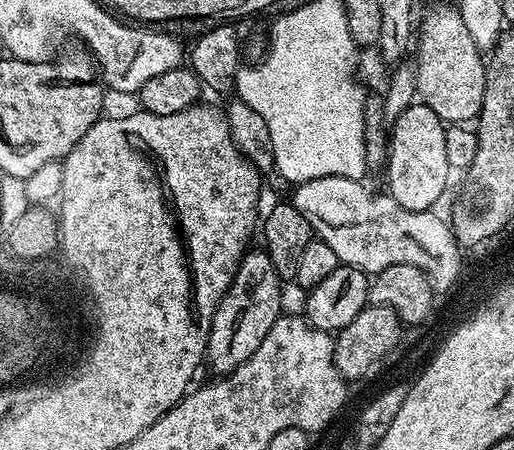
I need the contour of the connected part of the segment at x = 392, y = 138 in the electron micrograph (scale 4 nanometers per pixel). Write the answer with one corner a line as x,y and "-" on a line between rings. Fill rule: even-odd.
422,103
411,105
389,129
389,148
385,153
389,194
409,211
425,212
436,208
439,196
447,189
447,176
452,176
449,159
445,159
447,125

